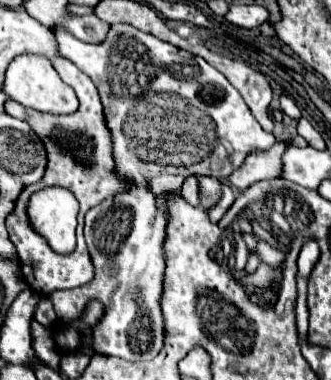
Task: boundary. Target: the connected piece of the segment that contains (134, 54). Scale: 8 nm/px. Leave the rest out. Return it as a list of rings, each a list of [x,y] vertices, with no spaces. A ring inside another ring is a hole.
[[[111,25],[111,31],[107,33],[107,39],[101,45],[81,45],[81,49],[89,49],[89,77],[93,79],[93,83],[97,85],[101,103],[105,107],[105,123],[113,135],[113,161],[117,163],[115,171],[117,175],[121,175],[121,179],[129,181],[131,187],[127,191],[123,191],[121,195],[113,195],[113,199],[105,199],[101,205],[95,205],[93,209],[87,211],[85,215],[85,241],[95,265],[95,277],[91,283],[77,287],[77,289],[67,289],[67,291],[53,291],[53,295],[49,295],[57,317],[61,317],[61,323],[73,323],[79,321],[87,303],[89,301],[99,301],[105,307],[105,315],[99,319],[99,323],[93,327],[93,349],[101,355],[115,355],[121,357],[125,361],[151,361],[163,347],[163,339],[165,339],[165,325],[163,325],[163,315],[161,315],[161,291],[163,291],[163,275],[165,275],[165,257],[163,257],[163,241],[165,241],[165,211],[167,211],[167,199],[171,193],[181,193],[181,185],[187,177],[191,175],[203,175],[203,177],[215,177],[219,181],[225,181],[235,169],[241,167],[241,163],[245,161],[245,157],[251,151],[267,151],[273,141],[271,135],[267,135],[261,125],[257,123],[257,119],[251,115],[247,103],[243,101],[243,97],[231,87],[231,83],[225,79],[225,75],[221,75],[217,69],[213,69],[205,59],[191,55],[183,49],[177,49],[153,35],[147,35],[131,25]],[[173,167],[181,167],[181,177],[177,177],[171,169]]]

